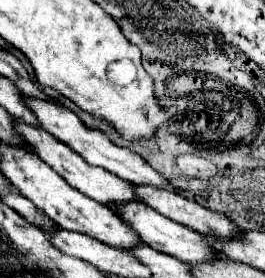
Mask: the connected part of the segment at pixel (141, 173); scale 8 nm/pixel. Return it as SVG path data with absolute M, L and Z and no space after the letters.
M22 95L22 101L36 115L36 119L38 119L38 123L40 123L40 127L44 131L52 133L54 137L58 137L60 141L64 141L68 147L72 147L80 157L86 159L86 163L98 165L98 167L102 167L102 169L106 169L106 171L110 171L110 173L114 173L114 175L118 175L118 177L134 183L134 185L152 185L152 187L162 187L162 189L168 189L168 191L172 189L172 191L178 191L180 193L180 189L172 187L168 183L168 179L164 179L150 165L146 165L140 155L132 153L130 149L124 149L124 147L114 145L102 131L88 129L76 117L76 113L72 113L70 109L66 109L62 103L58 103L58 101L46 101L46 99L34 99L34 97L26 97L26 95Z

